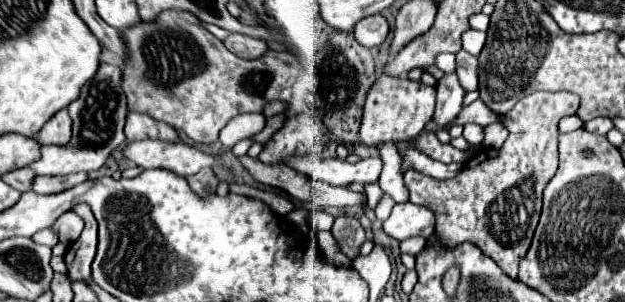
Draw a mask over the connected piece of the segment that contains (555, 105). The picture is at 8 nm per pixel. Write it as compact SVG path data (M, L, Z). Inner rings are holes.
M533 92L519 100L511 112L507 112L507 120L501 120L503 126L509 130L509 138L499 150L479 150L471 160L463 164L459 174L449 180L437 180L423 176L421 172L407 170L403 180L407 190L411 192L411 202L417 202L421 206L427 206L433 210L437 218L435 234L449 246L457 246L459 242L473 242L477 244L487 256L491 256L497 266L511 276L517 278L519 262L527 254L527 248L531 246L533 232L539 222L541 214L541 194L545 184L555 176L557 172L557 136L559 136L559 120L563 116L571 116L577 112L577 96L571 92Z

